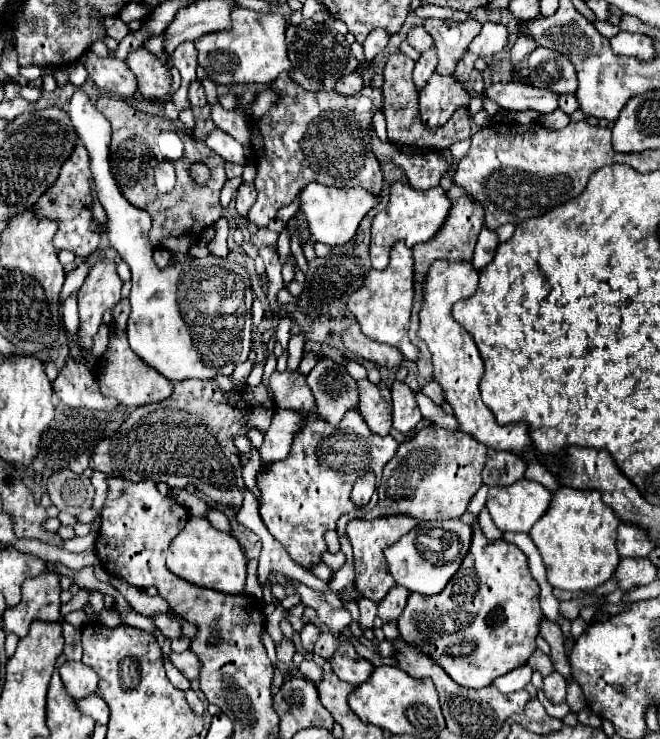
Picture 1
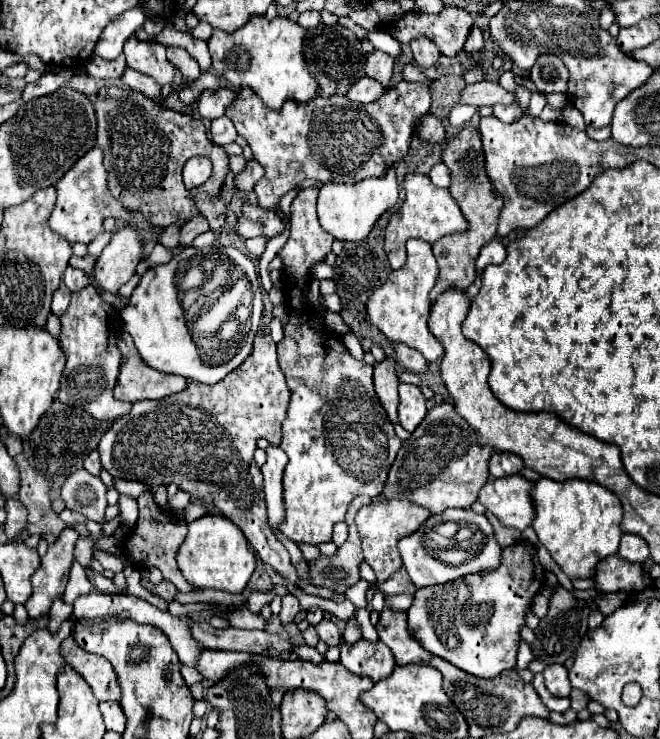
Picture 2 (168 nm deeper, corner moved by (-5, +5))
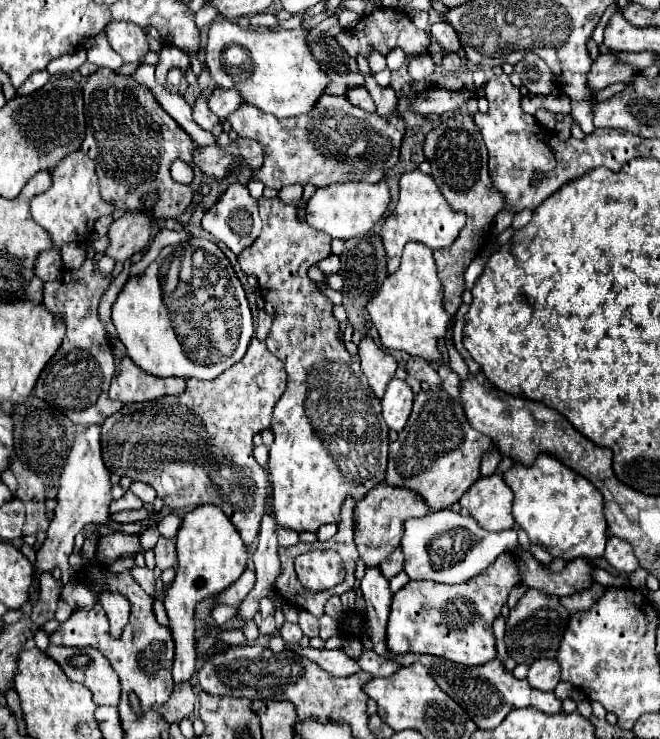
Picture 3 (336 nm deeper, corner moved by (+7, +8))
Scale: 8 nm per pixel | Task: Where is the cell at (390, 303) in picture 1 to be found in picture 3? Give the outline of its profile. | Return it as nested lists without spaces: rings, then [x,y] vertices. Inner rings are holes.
[[[408,242],[404,246],[400,268],[386,276],[380,292],[368,302],[366,310],[380,334],[382,346],[424,358],[432,364],[442,360],[438,340],[442,340],[446,334],[450,314],[446,314],[442,308],[442,284],[428,246],[420,242]]]

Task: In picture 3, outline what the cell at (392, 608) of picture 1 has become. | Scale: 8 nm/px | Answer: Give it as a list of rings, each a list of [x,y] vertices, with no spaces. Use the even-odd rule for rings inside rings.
[[[394,550],[382,564],[380,564],[380,570],[384,572],[384,578],[394,578],[400,570],[402,570],[402,564],[404,564],[404,554],[402,550]]]

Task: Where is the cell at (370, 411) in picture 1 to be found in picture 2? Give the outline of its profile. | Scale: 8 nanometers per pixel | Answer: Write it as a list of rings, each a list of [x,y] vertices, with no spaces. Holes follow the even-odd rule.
[[[386,357],[382,363],[374,365],[374,387],[392,423],[398,421],[398,375],[394,365],[396,361],[392,357]]]

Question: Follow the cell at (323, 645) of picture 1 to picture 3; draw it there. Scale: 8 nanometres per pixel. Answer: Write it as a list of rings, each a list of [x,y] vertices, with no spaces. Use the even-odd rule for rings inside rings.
[[[300,610],[298,626],[302,628],[304,636],[308,636],[308,638],[316,638],[316,636],[318,636],[318,632],[320,632],[318,618],[316,618],[316,616],[312,616],[312,614],[310,614],[310,612],[306,612],[306,610]]]

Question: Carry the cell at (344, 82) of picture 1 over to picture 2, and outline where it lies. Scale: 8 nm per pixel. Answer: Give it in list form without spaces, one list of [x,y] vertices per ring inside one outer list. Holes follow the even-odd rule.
[[[364,77],[352,85],[352,89],[348,91],[348,97],[356,103],[372,103],[372,101],[380,99],[382,93],[384,93],[384,87],[378,81]]]

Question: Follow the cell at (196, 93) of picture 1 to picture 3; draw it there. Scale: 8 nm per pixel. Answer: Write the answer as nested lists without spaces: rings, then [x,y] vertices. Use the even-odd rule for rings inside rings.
[[[216,88],[212,96],[208,98],[208,108],[222,120],[226,120],[240,104],[242,104],[240,94],[234,90],[224,90],[224,88]]]

